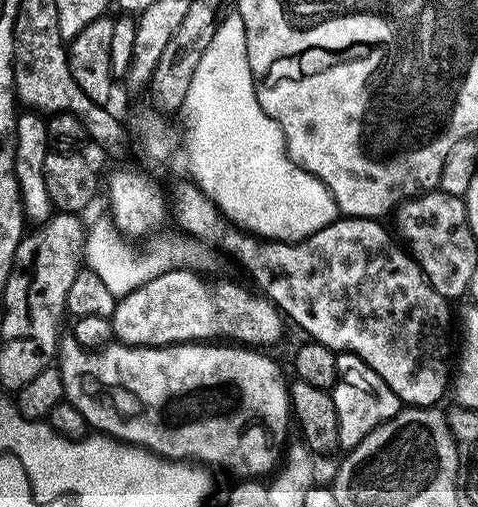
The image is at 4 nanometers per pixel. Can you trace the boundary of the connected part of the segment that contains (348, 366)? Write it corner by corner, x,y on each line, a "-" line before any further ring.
339,351
338,357
338,382
332,389
332,395
339,418
339,449
349,450
354,448
376,426
388,422
400,410
400,401
396,393
380,378
380,374
368,366
358,355
351,352

